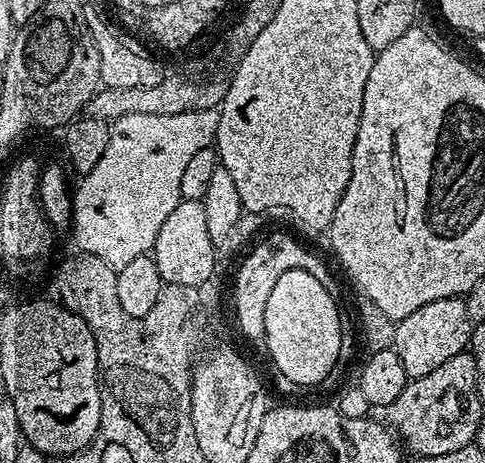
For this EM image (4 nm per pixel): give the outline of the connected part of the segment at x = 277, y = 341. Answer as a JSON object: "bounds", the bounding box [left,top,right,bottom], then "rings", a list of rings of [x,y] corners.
{"bounds":[263,270,338,386],"rings":[[[300,270],[282,272],[278,279],[278,284],[274,284],[274,289],[270,291],[270,300],[266,300],[266,320],[264,321],[263,345],[268,346],[268,354],[272,357],[274,365],[280,369],[280,374],[284,378],[289,378],[296,386],[316,386],[320,378],[328,374],[336,366],[336,342],[338,346],[338,334],[336,338],[336,311],[338,310],[337,299],[331,302],[324,302],[324,292],[328,289],[316,286],[312,278],[308,278],[308,273]]]}

